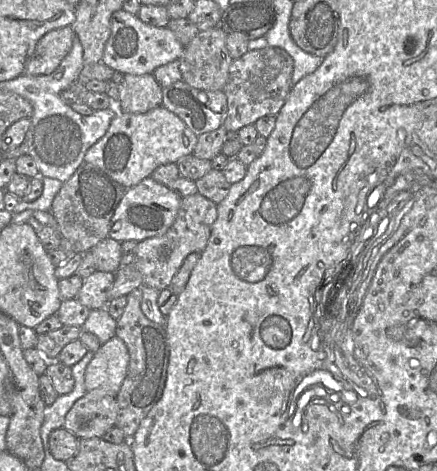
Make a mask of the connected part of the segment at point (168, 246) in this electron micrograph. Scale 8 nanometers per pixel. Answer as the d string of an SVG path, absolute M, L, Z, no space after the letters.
M198 192L181 199L176 218L161 236L138 242L134 264L143 277L143 285L158 291L169 287L172 278L184 259L191 253L201 253L210 237L213 223L217 219L217 205Z

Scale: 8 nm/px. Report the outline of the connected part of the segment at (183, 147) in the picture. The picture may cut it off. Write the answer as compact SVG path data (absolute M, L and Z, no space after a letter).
M162 105L146 113L117 110L105 135L87 150L84 162L98 167L114 181L130 188L149 177L157 167L176 163L192 154L197 140L198 136Z

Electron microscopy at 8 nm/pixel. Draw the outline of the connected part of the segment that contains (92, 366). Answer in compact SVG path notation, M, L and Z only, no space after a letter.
M112 337L95 352L85 371L87 392L100 389L108 395L117 396L126 377L129 352L125 343Z

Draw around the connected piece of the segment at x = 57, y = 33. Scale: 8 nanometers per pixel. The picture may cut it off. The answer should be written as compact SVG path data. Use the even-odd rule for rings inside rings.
M65 26L47 32L37 43L28 60L24 73L27 75L51 74L70 52L75 32L72 26Z

